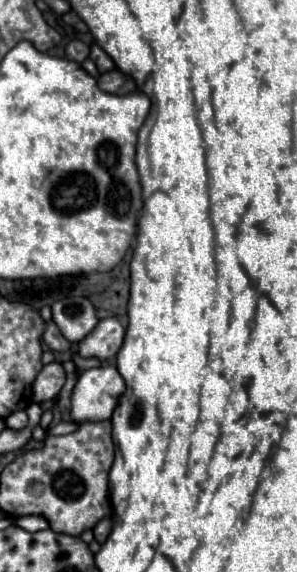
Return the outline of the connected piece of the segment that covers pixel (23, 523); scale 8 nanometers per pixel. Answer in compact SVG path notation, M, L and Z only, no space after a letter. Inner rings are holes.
M19 517L17 525L25 531L41 531L49 527L49 523L43 517Z

